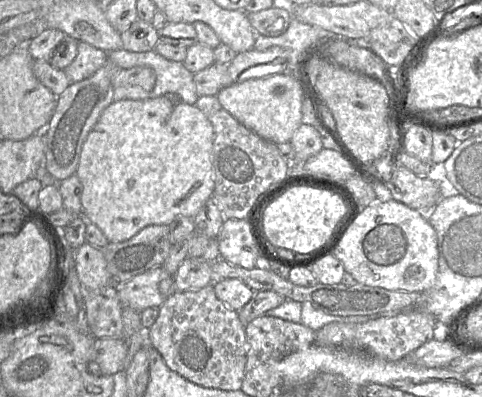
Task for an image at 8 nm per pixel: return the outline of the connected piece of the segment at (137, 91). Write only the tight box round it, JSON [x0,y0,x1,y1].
[108,49,199,105]

